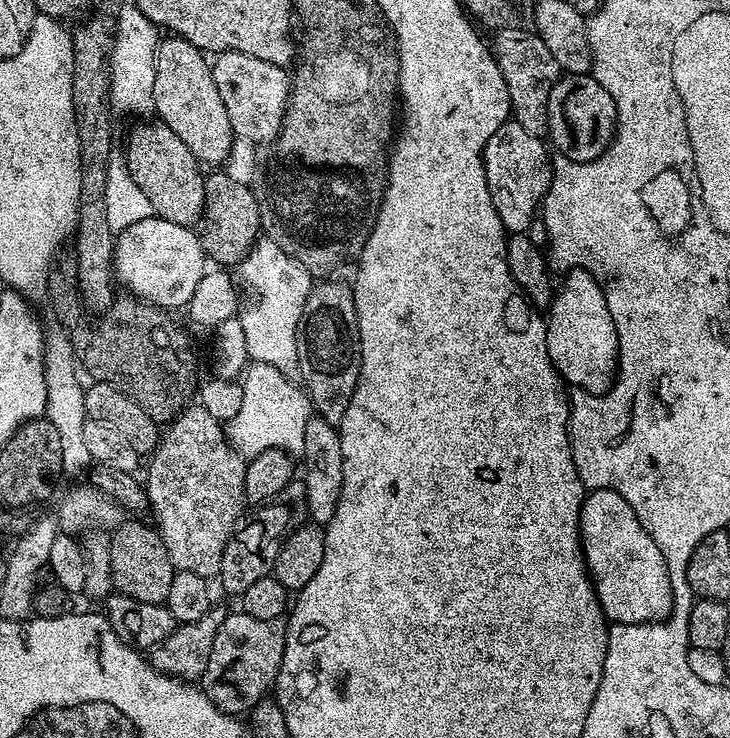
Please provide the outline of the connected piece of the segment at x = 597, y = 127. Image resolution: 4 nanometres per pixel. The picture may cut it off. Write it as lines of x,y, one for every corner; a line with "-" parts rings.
574,72
561,75
549,92
548,129
551,147
560,151
565,160
590,162
597,160
616,135
616,107
614,98
590,74

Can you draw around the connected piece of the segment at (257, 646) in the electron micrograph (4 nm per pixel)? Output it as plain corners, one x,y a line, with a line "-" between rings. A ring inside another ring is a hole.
242,610
235,611
229,611
222,626
218,626
214,646
210,649
210,662
206,662
206,670
198,684
218,710
239,717
251,713
252,707
276,687
278,670
282,666
285,621
250,618
250,614

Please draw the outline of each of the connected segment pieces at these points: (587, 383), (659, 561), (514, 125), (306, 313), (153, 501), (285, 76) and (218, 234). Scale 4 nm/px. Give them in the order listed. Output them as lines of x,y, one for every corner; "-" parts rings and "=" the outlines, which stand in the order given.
583,268
571,269
563,280
546,312
547,352
565,383
602,396
612,388
619,367
617,328
606,305
603,285
=
593,488
585,495
584,505
580,511
580,547
584,554
584,562
588,566
589,573
596,585
596,597
604,611
604,617
612,624
638,624
642,618
648,622
658,620
667,620
672,615
674,601
672,598
672,579
666,570
666,558
662,558
662,550
658,550
658,546
654,546
654,538
650,538
650,534
646,534
646,530
642,530
642,522
638,522
638,514
634,514
634,510
630,510
630,502
626,502
626,498
622,498
622,494
618,494
609,488
=
515,120
503,123
490,136
483,150
487,188
495,210
507,233
527,233
534,216
538,214
545,194
552,184
552,162
548,160
547,145
=
324,282
313,287
299,319
296,341
299,356
296,372
313,411
337,425
350,404
360,373
360,332
352,287
348,282
=
202,407
185,408
167,428
148,464
151,519
175,571
219,577
226,542
246,508
245,457
229,444
225,425
=
241,52
219,53
211,65
214,86
218,86
222,106
226,106
233,137
248,140
254,146
264,146
275,140
284,123
284,111
288,109
289,73
281,65
262,62
262,58
=
216,170
209,173
204,182
204,211
202,213
202,225
204,232
201,233
201,244
204,247
205,255
212,261
218,263
222,268
237,267
244,260
246,254
256,243
260,234
260,211
258,210
257,199
254,198
251,185
245,181
236,180
224,170

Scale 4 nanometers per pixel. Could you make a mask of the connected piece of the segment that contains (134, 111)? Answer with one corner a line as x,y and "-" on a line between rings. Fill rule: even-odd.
126,6
116,17
116,41
108,58
108,95
117,113
129,112
136,118
144,118
153,111
154,102
154,54
158,43
157,25
151,24
134,6

